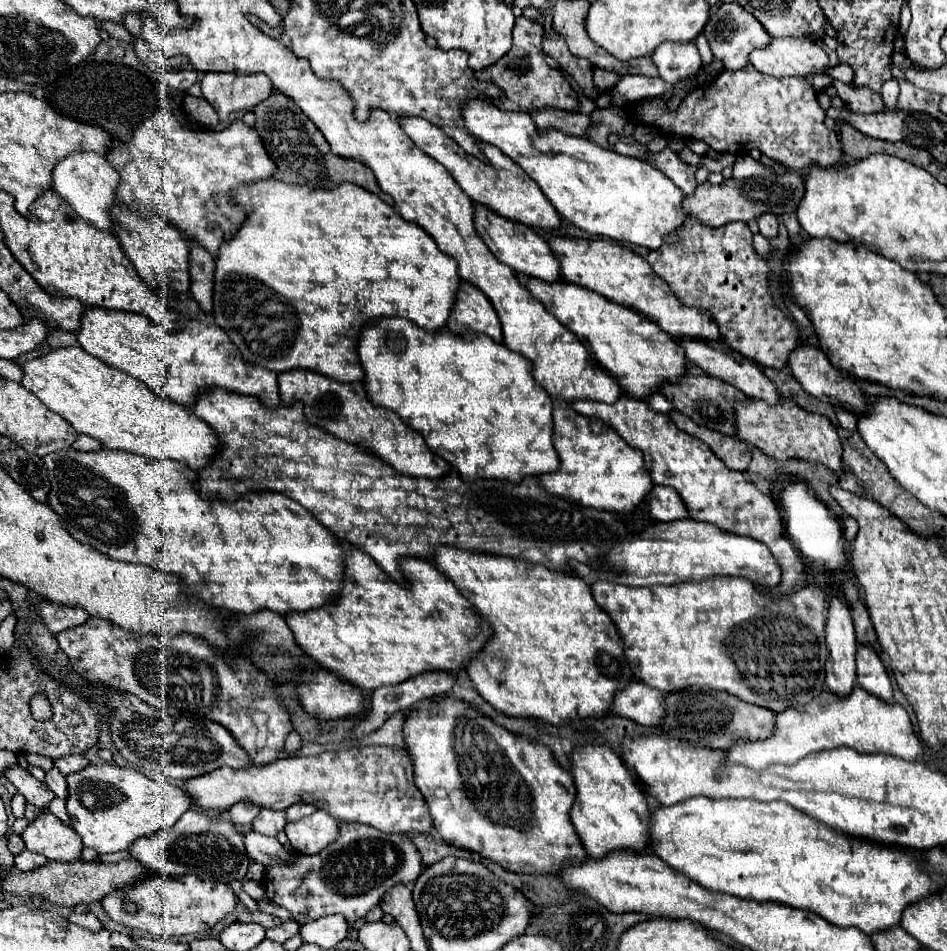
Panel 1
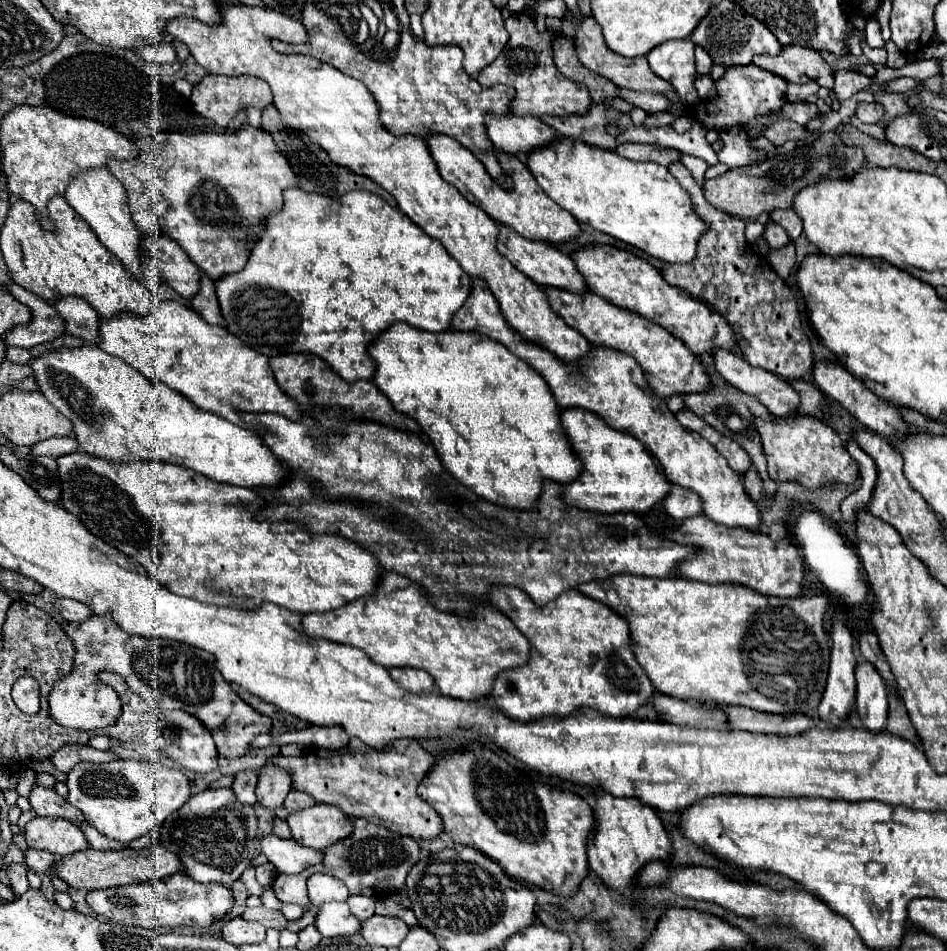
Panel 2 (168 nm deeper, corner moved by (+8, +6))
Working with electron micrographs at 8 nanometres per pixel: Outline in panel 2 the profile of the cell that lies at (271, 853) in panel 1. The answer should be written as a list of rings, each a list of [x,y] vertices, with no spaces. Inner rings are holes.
[[[277,835],[263,837],[261,851],[277,867],[279,873],[301,873],[307,867],[323,861],[323,851],[303,847],[293,839],[279,839]]]

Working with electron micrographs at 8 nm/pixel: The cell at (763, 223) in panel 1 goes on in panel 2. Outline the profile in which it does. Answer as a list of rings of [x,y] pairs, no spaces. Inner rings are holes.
[[[769,223],[765,227],[765,239],[767,239],[767,243],[769,243],[771,249],[781,249],[781,247],[785,247],[785,245],[791,243],[789,235],[785,233],[785,229],[781,225],[777,225],[777,223]]]

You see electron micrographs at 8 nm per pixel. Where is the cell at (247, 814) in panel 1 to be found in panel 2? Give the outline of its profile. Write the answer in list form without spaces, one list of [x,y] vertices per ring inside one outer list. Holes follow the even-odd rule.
[[[245,769],[245,771],[237,773],[237,775],[235,775],[235,781],[233,781],[235,797],[237,797],[241,803],[255,805],[255,803],[257,803],[255,785],[257,785],[257,773],[255,773],[255,771]]]

